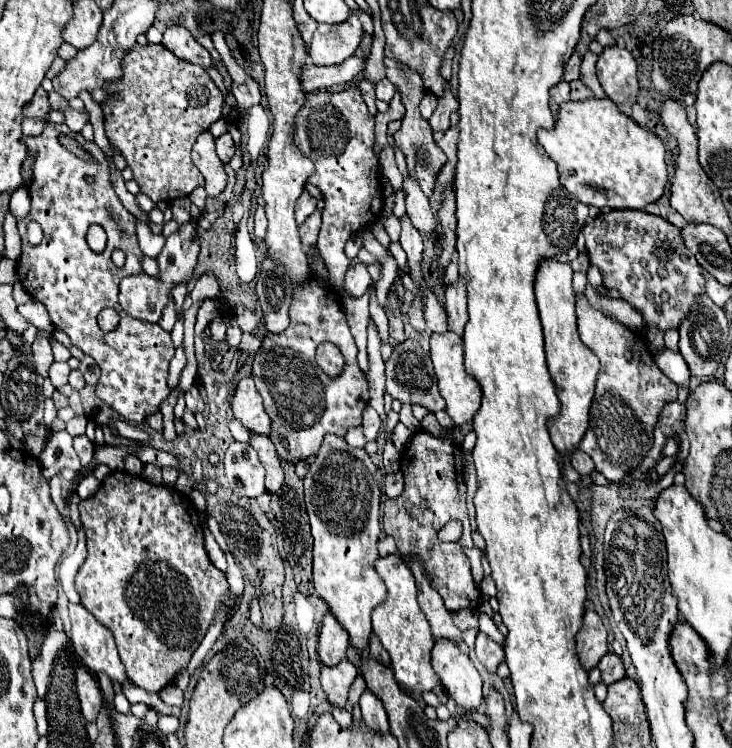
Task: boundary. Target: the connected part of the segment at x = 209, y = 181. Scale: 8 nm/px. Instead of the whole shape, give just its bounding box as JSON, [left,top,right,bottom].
[191,130,227,196]

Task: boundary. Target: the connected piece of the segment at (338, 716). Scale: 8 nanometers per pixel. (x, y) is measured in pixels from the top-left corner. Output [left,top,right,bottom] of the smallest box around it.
[331,706,351,728]

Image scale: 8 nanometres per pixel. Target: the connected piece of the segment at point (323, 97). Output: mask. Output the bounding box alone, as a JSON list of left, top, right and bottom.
[295,84,383,292]

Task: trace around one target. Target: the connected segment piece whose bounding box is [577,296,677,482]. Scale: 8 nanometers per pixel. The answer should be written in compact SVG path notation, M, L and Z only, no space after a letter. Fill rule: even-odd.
M585 296L577 298L577 326L581 342L601 360L595 400L589 414L589 432L583 436L579 448L593 458L597 472L609 482L619 482L631 470L639 468L653 448L653 428L663 406L677 400L677 386L661 372L647 344L643 344L633 330L593 308Z

